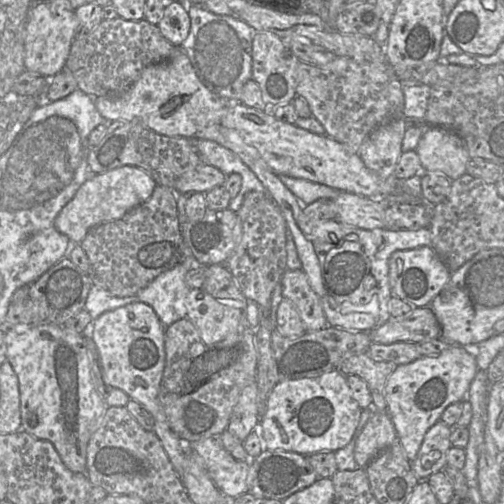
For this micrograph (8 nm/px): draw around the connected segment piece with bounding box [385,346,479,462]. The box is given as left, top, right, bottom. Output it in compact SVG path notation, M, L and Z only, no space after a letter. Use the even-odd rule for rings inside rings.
M450 346L437 356L421 356L411 363L398 365L389 376L385 385L387 413L410 462L416 458L426 432L440 421L444 410L449 405L462 402L465 399L478 369L473 349L463 346Z

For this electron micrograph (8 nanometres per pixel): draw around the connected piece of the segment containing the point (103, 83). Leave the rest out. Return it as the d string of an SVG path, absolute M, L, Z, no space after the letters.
M117 17L102 20L90 33L75 37L64 70L75 78L77 89L93 98L119 96L137 81L145 67L172 59L179 48L162 36L157 25Z

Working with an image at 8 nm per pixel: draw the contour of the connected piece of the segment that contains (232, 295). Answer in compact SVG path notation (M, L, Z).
M225 264L206 267L202 289L222 303L245 311L247 299Z

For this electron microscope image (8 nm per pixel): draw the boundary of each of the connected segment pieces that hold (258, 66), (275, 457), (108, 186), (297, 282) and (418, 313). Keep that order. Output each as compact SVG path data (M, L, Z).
M256 31L252 41L252 80L254 80L262 93L263 100L270 109L279 105L291 103L296 95L296 64L298 60L289 51L287 43L280 39L277 35L266 32Z
M264 449L257 457L251 458L247 476L247 493L252 494L255 499L283 501L292 494L312 485L318 478L307 456L284 450Z
M122 166L105 173L91 175L72 200L59 212L54 220L54 226L73 243L80 243L95 226L118 220L147 201L155 186L156 182L148 173L134 166Z
M286 270L280 284L283 297L297 308L306 331L317 331L328 326L320 300L301 270Z
M430 306L414 308L409 314L391 318L369 332L372 343L392 344L411 342L420 344L441 338L441 326Z

